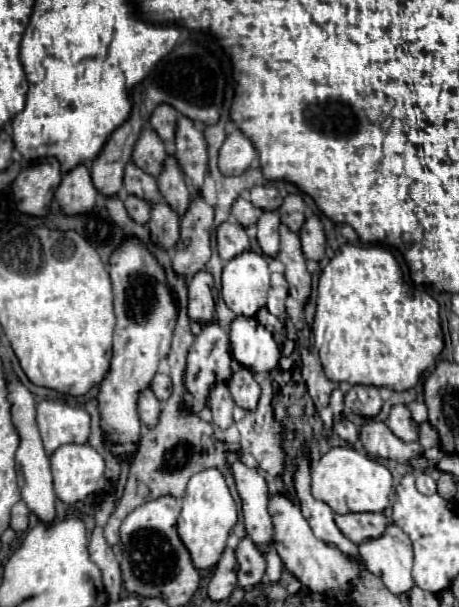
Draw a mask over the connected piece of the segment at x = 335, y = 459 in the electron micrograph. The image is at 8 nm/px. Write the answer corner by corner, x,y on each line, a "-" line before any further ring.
333,447
311,469
311,493
315,499
327,503
335,513
383,511
391,493
391,471
379,461
353,447

